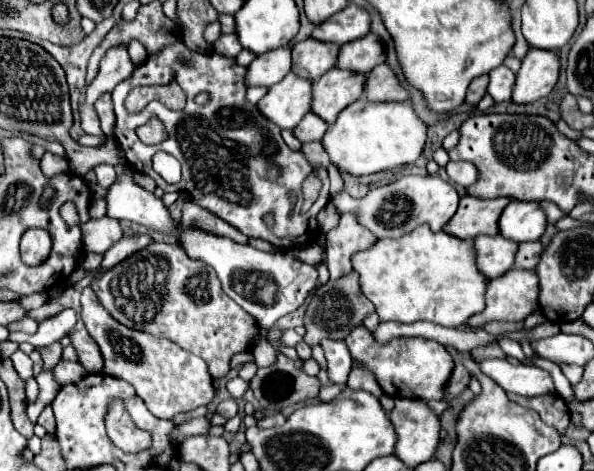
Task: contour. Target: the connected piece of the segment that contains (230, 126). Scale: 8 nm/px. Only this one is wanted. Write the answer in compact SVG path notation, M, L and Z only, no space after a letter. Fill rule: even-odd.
M183 42L169 44L157 54L151 54L141 66L135 68L135 72L127 80L123 80L113 90L111 96L117 116L117 124L114 128L115 139L119 140L119 144L125 148L129 164L139 172L149 174L157 182L157 186L163 188L163 192L189 194L189 198L195 204L207 208L209 212L215 212L215 216L237 228L241 234L249 238L263 238L277 248L293 248L299 244L313 242L319 232L317 214L329 202L327 170L323 166L313 168L301 150L291 150L283 142L279 126L271 124L271 120L261 116L261 112L245 100L245 92L247 92L245 74L247 74L245 66L239 66L233 58L221 56L213 50L201 54L201 52L191 52ZM179 56L189 58L193 64L191 66L179 64ZM173 80L187 94L185 110L169 112L169 108L163 108L161 102L149 102L143 108L143 112L129 112L125 108L125 98L131 88L149 86L149 84L169 84ZM199 92L209 94L207 104L195 104L195 96ZM151 116L157 116L167 130L167 140L155 146L143 144L135 134L137 126L145 124ZM267 148L271 160L281 166L281 176L273 184L267 184L267 180L263 178L267 170ZM159 150L173 154L181 162L183 166L181 182L167 184L159 174L155 174L155 170L151 168L151 156ZM311 172L317 172L319 180L323 180L321 196L313 204L313 218L309 212L307 214L297 212L301 200L291 202L289 198L289 192L299 194L297 188L301 188L301 182ZM267 214L275 216L273 226L267 226L263 222Z

